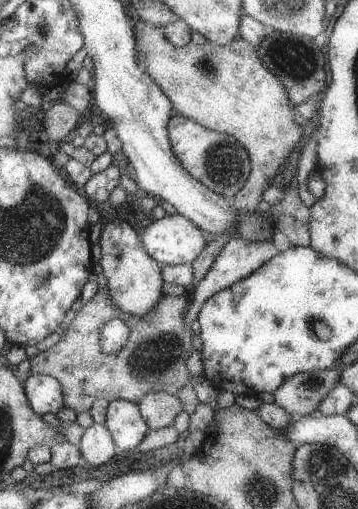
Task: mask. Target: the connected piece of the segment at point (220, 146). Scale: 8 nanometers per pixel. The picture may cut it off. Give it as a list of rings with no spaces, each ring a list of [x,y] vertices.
[[[174,114],[169,123],[169,138],[183,169],[214,192],[232,200],[245,188],[253,170],[251,158],[245,145],[234,136],[210,130],[197,121]]]

